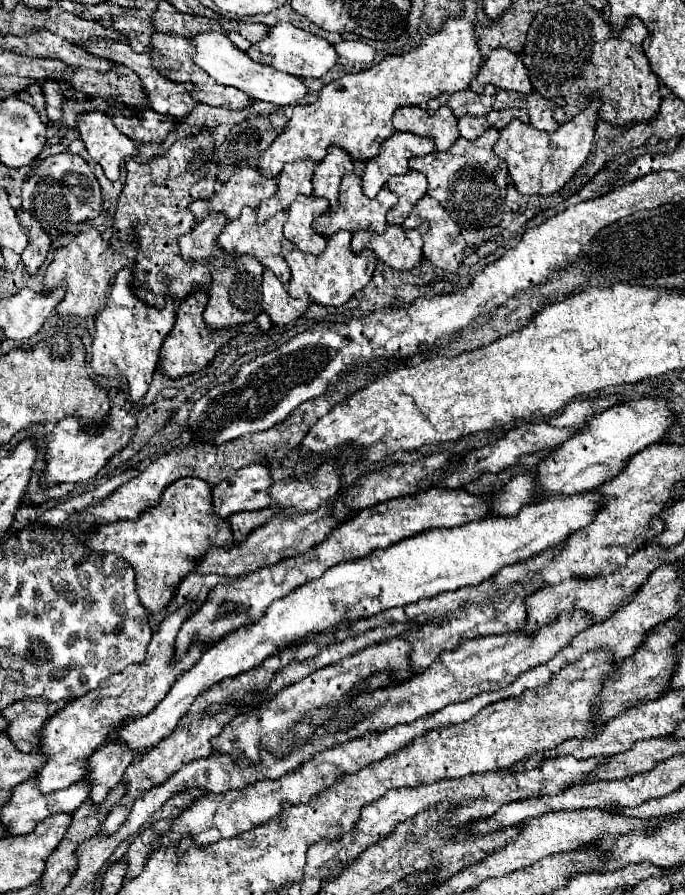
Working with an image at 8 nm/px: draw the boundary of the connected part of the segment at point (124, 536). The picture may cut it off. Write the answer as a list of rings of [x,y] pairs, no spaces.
[[[179,478],[171,482],[159,500],[159,506],[147,508],[141,518],[137,520],[117,520],[113,524],[113,532],[101,532],[103,526],[95,526],[91,532],[87,532],[85,544],[91,550],[101,550],[101,552],[113,552],[123,556],[135,570],[135,584],[137,584],[137,596],[141,604],[149,612],[159,612],[163,610],[169,600],[173,598],[177,584],[191,572],[193,560],[207,550],[207,546],[227,546],[227,542],[235,542],[231,538],[231,530],[227,530],[227,520],[215,518],[211,514],[211,486],[205,480],[199,478]]]

